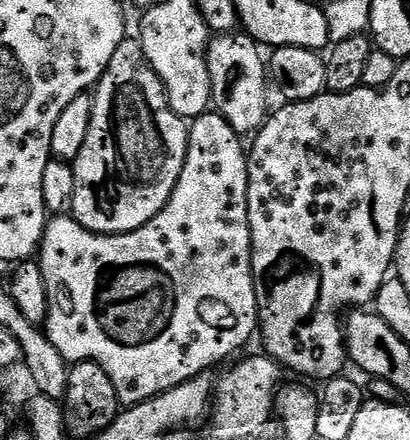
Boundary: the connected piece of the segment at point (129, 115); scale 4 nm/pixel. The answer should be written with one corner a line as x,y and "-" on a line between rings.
125,37
122,45
114,49
114,57
110,57
110,65
106,65
106,73
94,88
94,98
92,100
92,116
90,117
90,133
86,133
86,141
82,145
82,153
74,161
76,173
76,188
74,189
74,205
71,214
88,231
94,231
98,235
125,235
128,231
138,229
146,225
155,215
170,201
174,189
178,185
178,177
184,168
186,161
186,149
188,148
188,128
189,124
174,109
170,109
170,101
162,81
154,73
154,69
146,61
146,53
142,49
139,38

